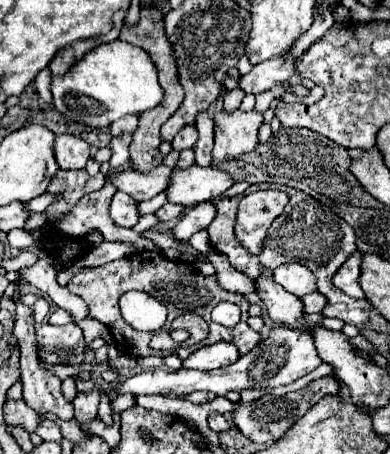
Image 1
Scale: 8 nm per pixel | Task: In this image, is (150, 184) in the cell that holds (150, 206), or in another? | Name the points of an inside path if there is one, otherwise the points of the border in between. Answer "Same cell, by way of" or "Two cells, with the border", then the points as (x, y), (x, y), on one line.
Two cells, with the border (138, 203), (151, 200), (153, 197), (165, 191)

